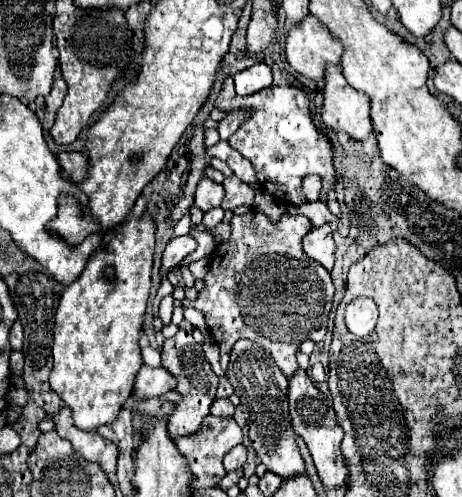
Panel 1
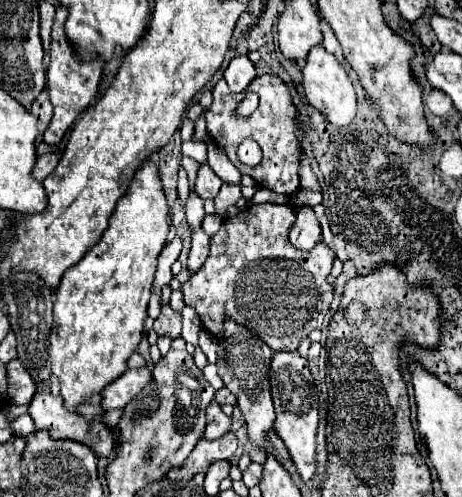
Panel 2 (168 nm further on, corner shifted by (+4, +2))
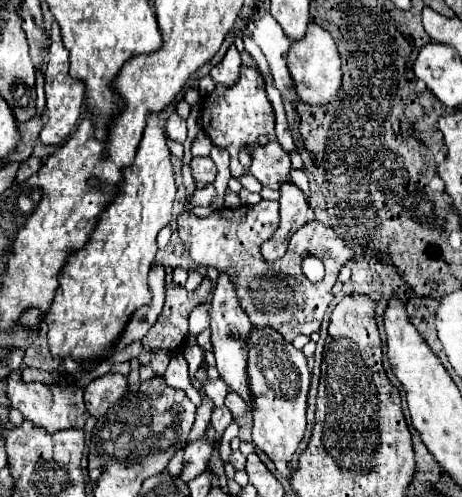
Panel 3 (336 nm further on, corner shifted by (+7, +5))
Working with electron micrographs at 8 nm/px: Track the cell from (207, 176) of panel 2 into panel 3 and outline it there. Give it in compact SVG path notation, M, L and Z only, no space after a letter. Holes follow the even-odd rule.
M193 157L191 161L191 173L195 177L195 181L203 181L205 185L215 181L215 163L211 161L211 157Z

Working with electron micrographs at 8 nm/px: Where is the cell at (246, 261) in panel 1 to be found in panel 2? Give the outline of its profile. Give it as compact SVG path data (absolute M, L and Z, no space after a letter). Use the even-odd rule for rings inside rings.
M268 202L248 206L236 216L228 216L222 220L218 234L210 238L210 252L206 262L182 286L186 304L196 308L204 328L210 334L222 336L224 318L232 318L234 322L246 326L250 332L254 330L256 336L262 338L272 350L296 350L300 340L304 340L310 330L322 328L324 316L328 314L334 300L334 286L326 282L326 276L330 274L336 256L322 240L314 250L296 250L288 242L292 222L294 210L288 204Z

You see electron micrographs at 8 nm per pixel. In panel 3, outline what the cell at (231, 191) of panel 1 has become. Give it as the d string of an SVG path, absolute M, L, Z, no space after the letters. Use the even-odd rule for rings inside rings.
M207 185L203 189L197 189L193 193L193 205L203 205L203 207L213 207L213 199L215 199L215 187Z

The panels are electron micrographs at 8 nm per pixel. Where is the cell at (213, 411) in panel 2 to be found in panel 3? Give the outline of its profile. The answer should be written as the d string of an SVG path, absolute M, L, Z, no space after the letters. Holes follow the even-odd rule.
M207 435L191 441L185 447L185 467L183 467L183 475L181 481L191 481L195 479L199 473L203 473L207 469L207 459L213 451L213 441L207 439Z

